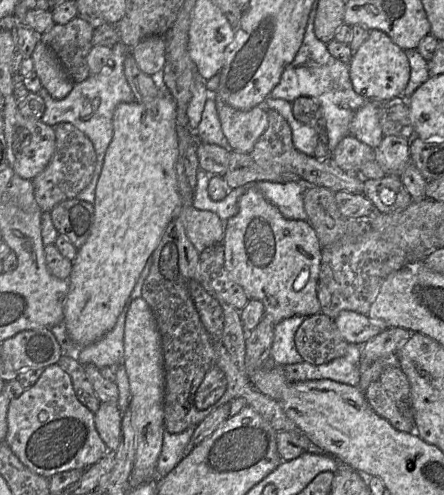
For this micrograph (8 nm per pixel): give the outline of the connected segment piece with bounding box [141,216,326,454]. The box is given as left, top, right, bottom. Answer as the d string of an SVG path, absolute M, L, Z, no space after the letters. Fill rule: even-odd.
M177 216L174 217L167 227L165 228L160 242L152 254L152 265L149 271L148 276L146 277L143 285L142 285L142 294L141 297L146 301L148 306L150 307L161 335L161 344L163 351L163 361L164 361L164 403L163 403L163 411L164 411L164 430L171 434L179 434L185 431L189 427L196 427L207 415L216 410L221 405L230 403L232 400L237 398L243 398L246 401L246 404L252 407L256 412L258 412L262 418L271 425L273 429L277 432L294 432L300 435L300 440L302 446L305 448L306 452L315 453L315 454L326 454L320 447L313 444L310 439L297 427L297 425L288 418L285 414L283 408L280 403L276 400L269 398L268 396L260 393L250 382L250 378L245 369L245 339L247 333L243 328L242 321L240 319L240 311L235 309L234 307L226 304L221 301L216 294L213 292L211 287L203 280L199 271L199 252L194 248L192 243L189 241L185 227L181 219Z

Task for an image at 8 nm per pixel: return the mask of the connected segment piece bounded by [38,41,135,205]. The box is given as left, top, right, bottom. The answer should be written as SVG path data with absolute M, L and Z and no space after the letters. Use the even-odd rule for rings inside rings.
M121 41L116 43L111 47L111 58L100 73L90 75L83 82L74 83L71 92L64 99L54 99L43 87L38 92L45 103L45 111L41 117L43 123L52 127L59 123L71 123L82 131L94 146L97 162L92 179L86 188L76 196L76 198L91 203L92 205L94 204L95 189L102 170L105 153L113 138L114 110L120 103L131 103L135 101L135 96L124 74L124 60L131 53L131 49Z

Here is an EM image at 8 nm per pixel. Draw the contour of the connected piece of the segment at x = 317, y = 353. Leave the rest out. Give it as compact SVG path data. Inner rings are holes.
M318 313L305 318L295 334L295 345L305 362L323 365L342 357L348 343L342 338L334 320Z

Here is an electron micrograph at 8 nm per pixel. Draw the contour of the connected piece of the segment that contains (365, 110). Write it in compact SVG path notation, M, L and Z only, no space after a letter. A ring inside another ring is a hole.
M367 101L355 112L350 123L350 134L373 149L381 144L384 137L379 119L379 104Z

